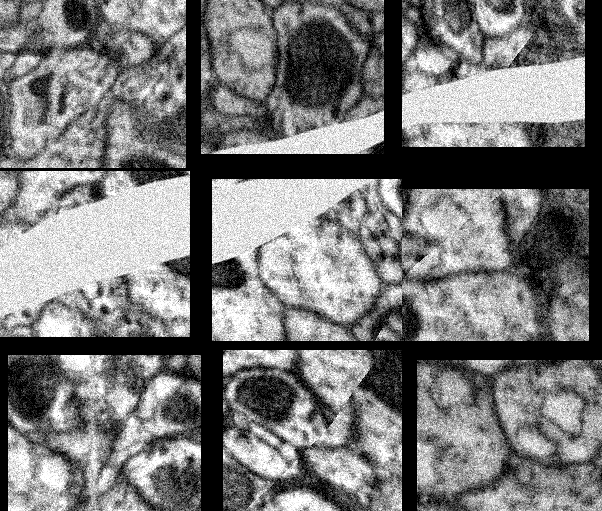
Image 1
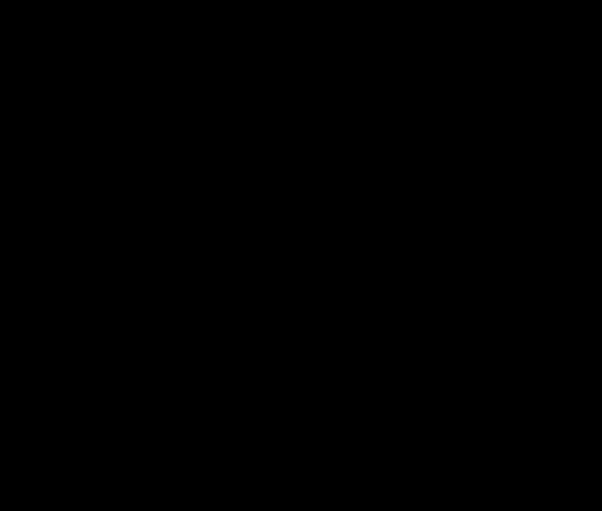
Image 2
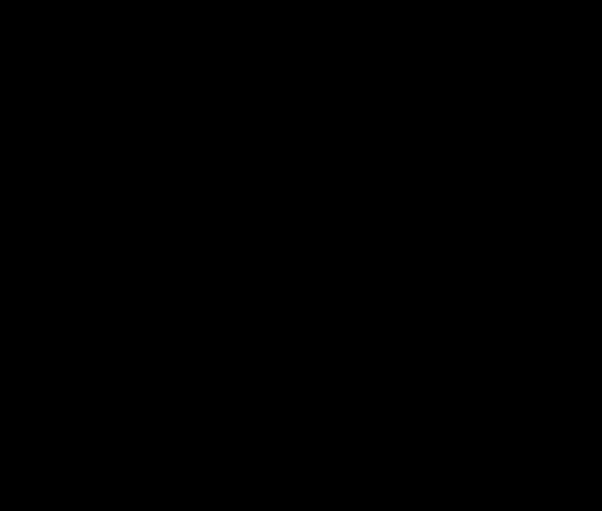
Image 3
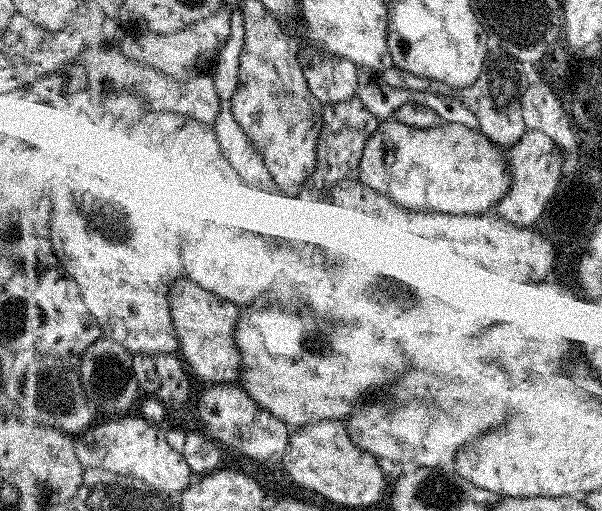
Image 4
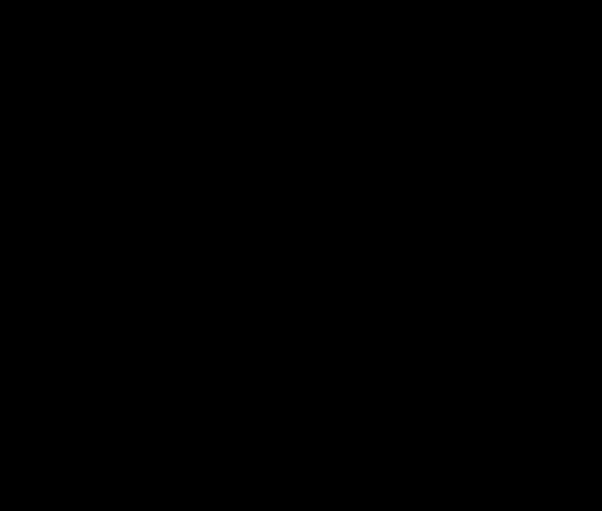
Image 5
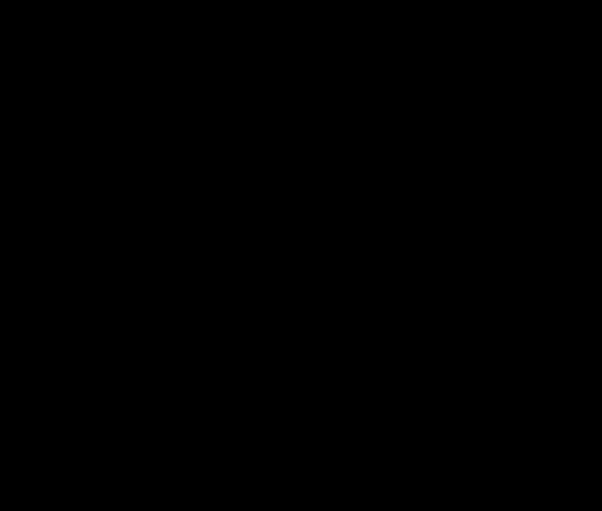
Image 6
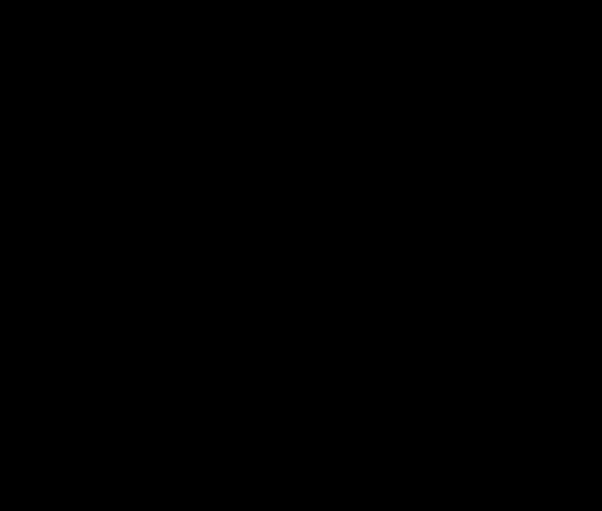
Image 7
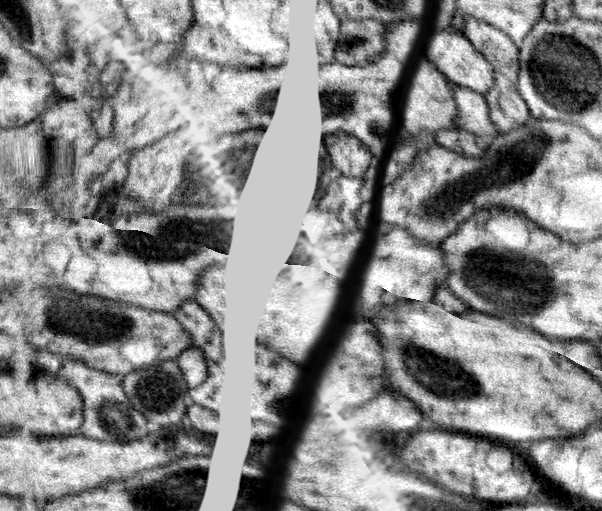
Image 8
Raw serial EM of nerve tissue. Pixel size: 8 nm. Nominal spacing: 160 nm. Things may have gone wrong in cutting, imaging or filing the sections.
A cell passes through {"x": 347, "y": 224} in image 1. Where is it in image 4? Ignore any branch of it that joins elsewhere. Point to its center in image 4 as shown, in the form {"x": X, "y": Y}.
{"x": 347, "y": 125}

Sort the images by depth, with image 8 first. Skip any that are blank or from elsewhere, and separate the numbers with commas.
8, 1, 4

